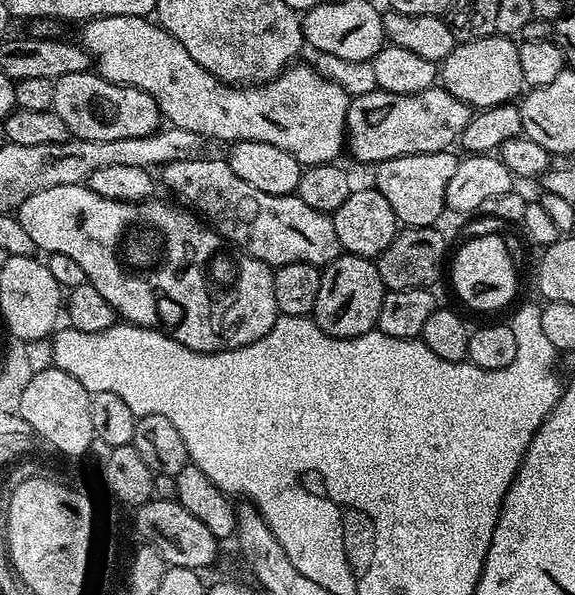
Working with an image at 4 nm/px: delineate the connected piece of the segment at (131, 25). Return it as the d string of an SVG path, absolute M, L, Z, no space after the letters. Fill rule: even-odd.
M107 16L90 18L80 27L80 45L84 46L96 73L108 82L120 86L134 86L147 92L157 101L161 117L169 126L178 126L187 132L200 134L202 139L214 138L217 142L262 142L275 144L283 152L291 152L302 167L322 166L324 162L336 163L347 146L347 125L351 95L339 83L325 78L316 65L290 64L281 75L260 84L230 84L221 82L207 68L195 64L187 48L175 40L156 21L139 16Z

